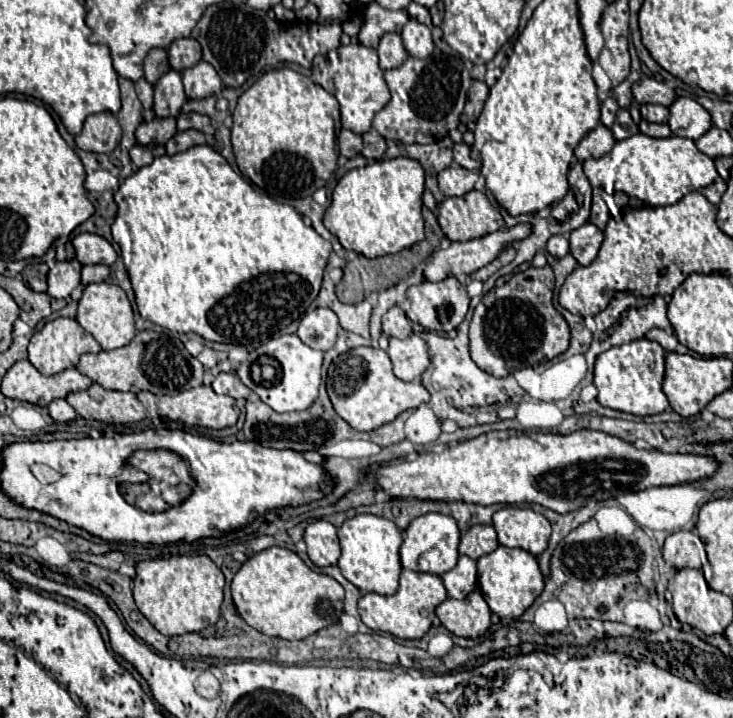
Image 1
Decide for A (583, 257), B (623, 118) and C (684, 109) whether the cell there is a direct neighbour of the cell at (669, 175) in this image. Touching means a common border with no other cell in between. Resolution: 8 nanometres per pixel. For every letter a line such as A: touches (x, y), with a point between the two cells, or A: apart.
A: touches (595, 225)
B: touches (628, 137)
C: touches (684, 137)

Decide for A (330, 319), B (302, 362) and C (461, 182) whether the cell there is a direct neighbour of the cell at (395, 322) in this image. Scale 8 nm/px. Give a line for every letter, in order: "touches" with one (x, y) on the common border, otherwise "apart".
A: apart
B: apart
C: apart

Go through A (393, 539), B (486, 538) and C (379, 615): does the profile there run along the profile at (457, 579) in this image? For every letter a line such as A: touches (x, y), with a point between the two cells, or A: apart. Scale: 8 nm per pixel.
A: apart
B: touches (468, 556)
C: touches (444, 586)

